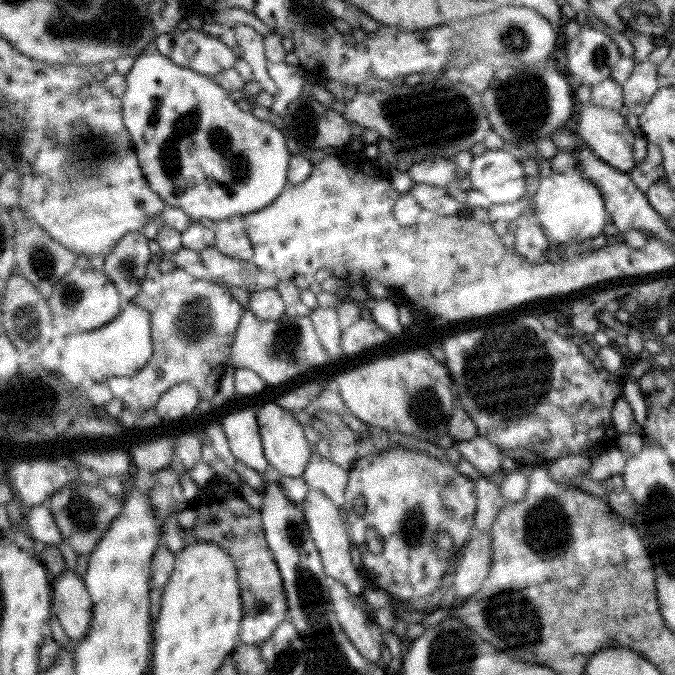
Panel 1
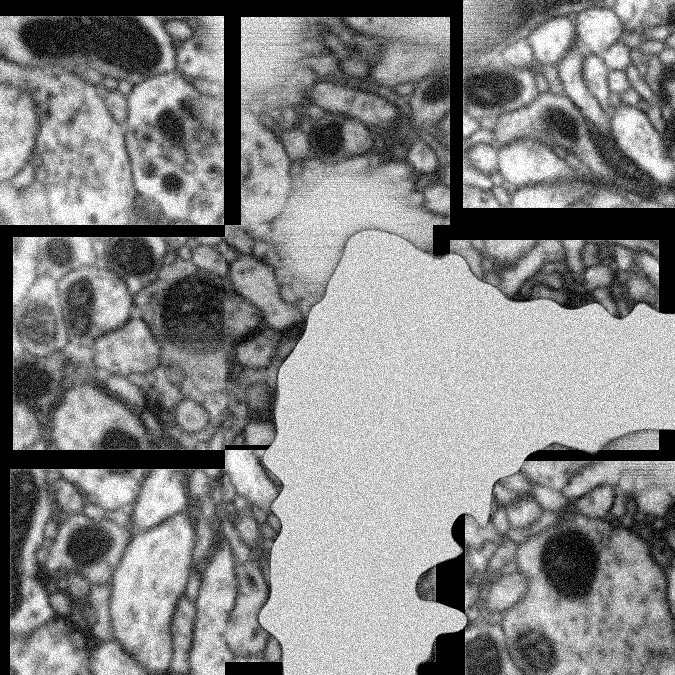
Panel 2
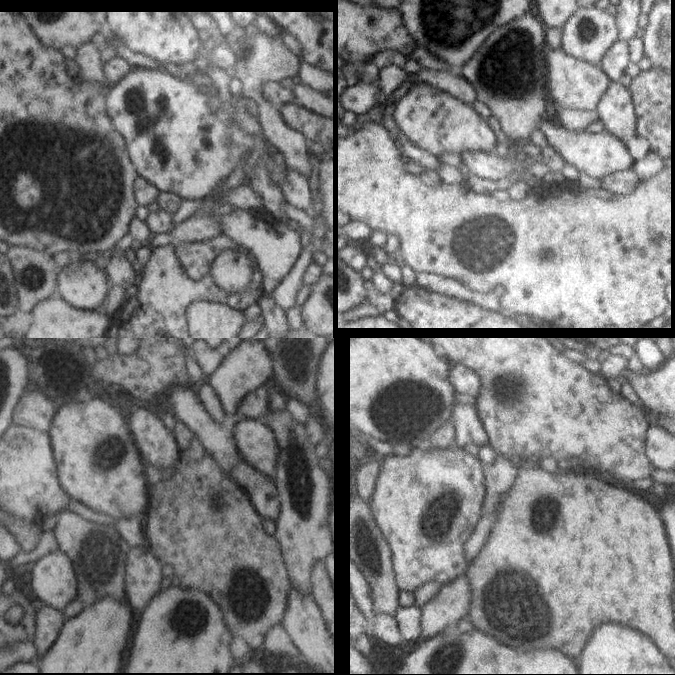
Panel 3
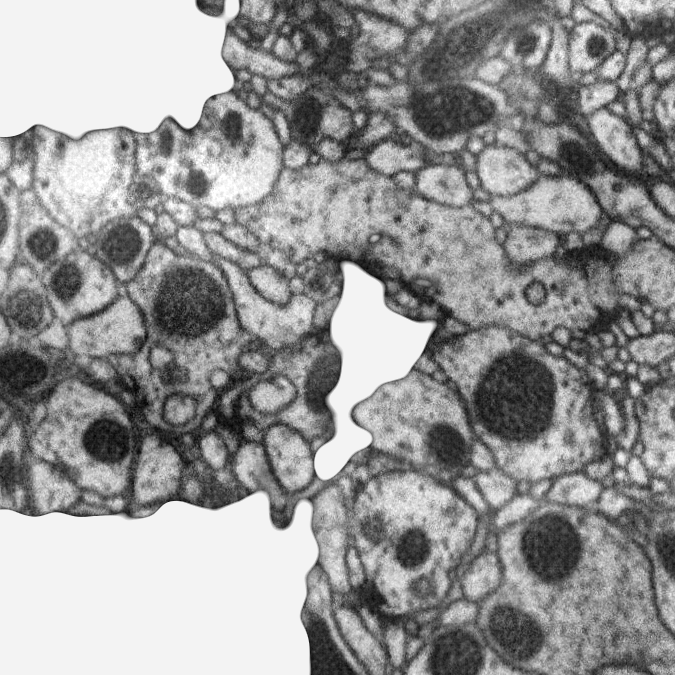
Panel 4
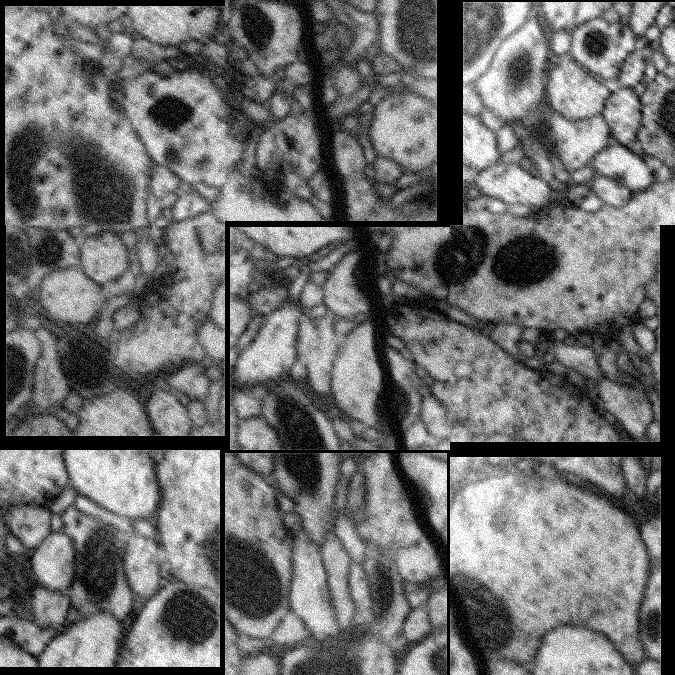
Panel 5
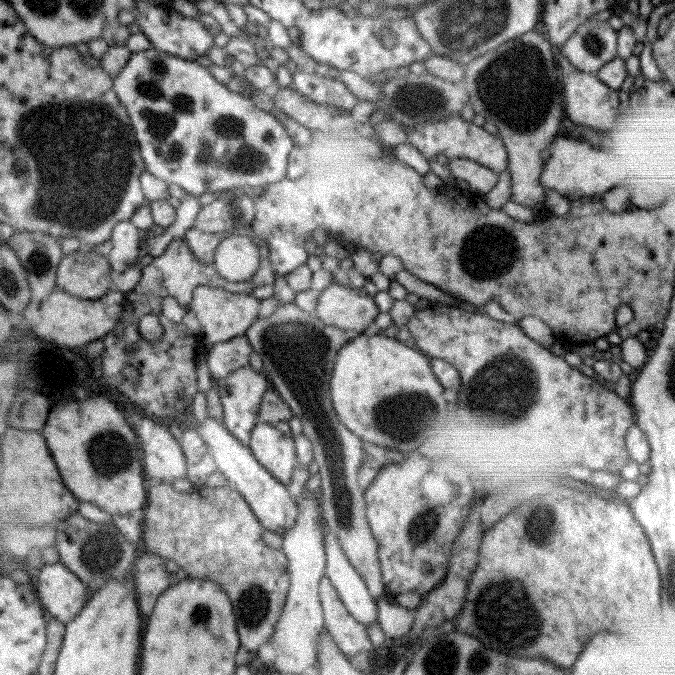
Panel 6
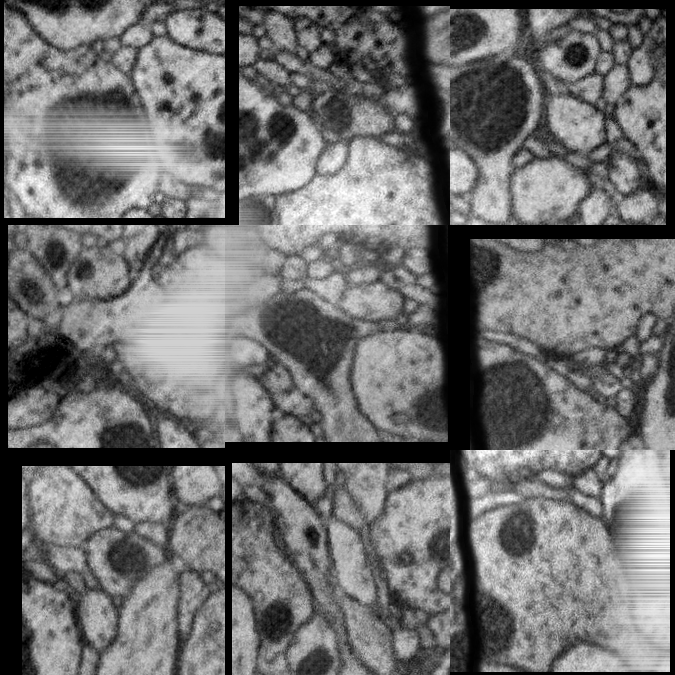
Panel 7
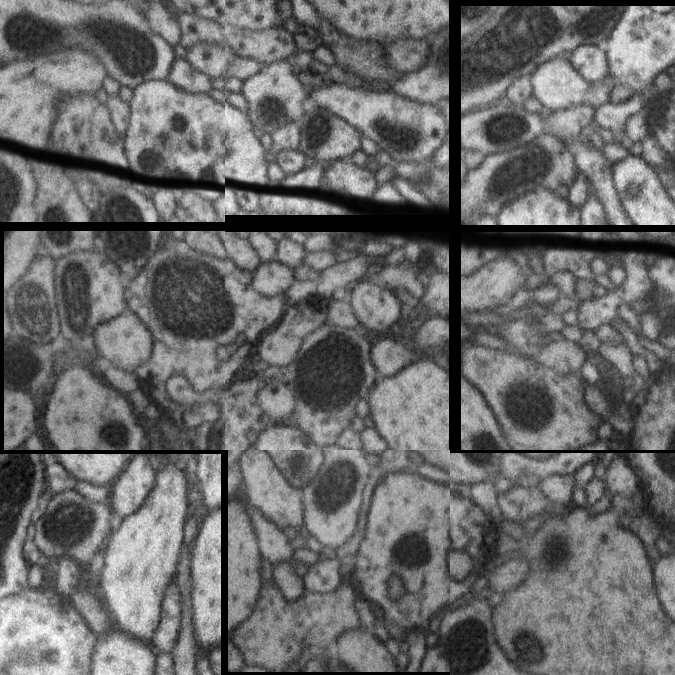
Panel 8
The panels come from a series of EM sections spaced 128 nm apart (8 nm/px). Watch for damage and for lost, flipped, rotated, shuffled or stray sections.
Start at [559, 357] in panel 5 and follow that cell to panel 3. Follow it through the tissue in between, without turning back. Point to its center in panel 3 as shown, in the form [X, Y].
[674, 396]

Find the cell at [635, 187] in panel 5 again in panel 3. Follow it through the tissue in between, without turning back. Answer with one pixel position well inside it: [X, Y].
[598, 155]

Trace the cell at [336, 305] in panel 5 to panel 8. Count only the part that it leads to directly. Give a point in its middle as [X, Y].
[375, 308]

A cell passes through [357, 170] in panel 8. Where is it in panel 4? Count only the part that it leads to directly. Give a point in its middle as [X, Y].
[388, 158]

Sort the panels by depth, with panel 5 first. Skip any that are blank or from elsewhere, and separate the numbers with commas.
5, 3, 6, 7, 1, 4, 2, 8

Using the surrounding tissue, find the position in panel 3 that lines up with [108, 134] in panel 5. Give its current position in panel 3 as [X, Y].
[87, 143]

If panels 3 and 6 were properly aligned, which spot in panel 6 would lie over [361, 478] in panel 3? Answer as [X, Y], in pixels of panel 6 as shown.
[349, 480]

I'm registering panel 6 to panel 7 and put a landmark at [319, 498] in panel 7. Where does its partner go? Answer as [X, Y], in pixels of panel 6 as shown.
[298, 487]

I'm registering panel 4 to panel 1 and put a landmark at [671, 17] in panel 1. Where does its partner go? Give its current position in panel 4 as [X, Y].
[669, 7]

